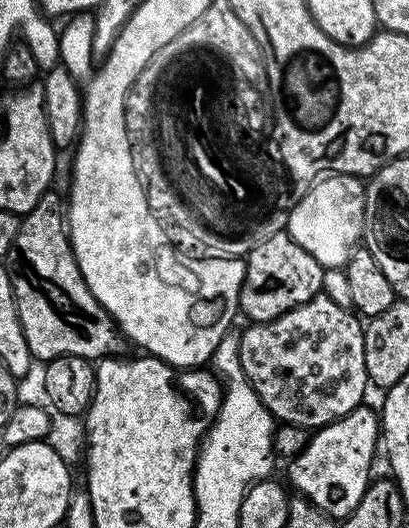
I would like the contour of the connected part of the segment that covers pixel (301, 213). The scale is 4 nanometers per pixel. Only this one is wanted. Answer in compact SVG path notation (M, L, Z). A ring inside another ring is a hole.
M326 174L301 193L302 201L289 209L289 220L285 231L308 255L330 270L333 264L345 265L348 259L346 240L342 236L334 237L334 224L350 224L360 210L366 208L366 185L356 176Z

